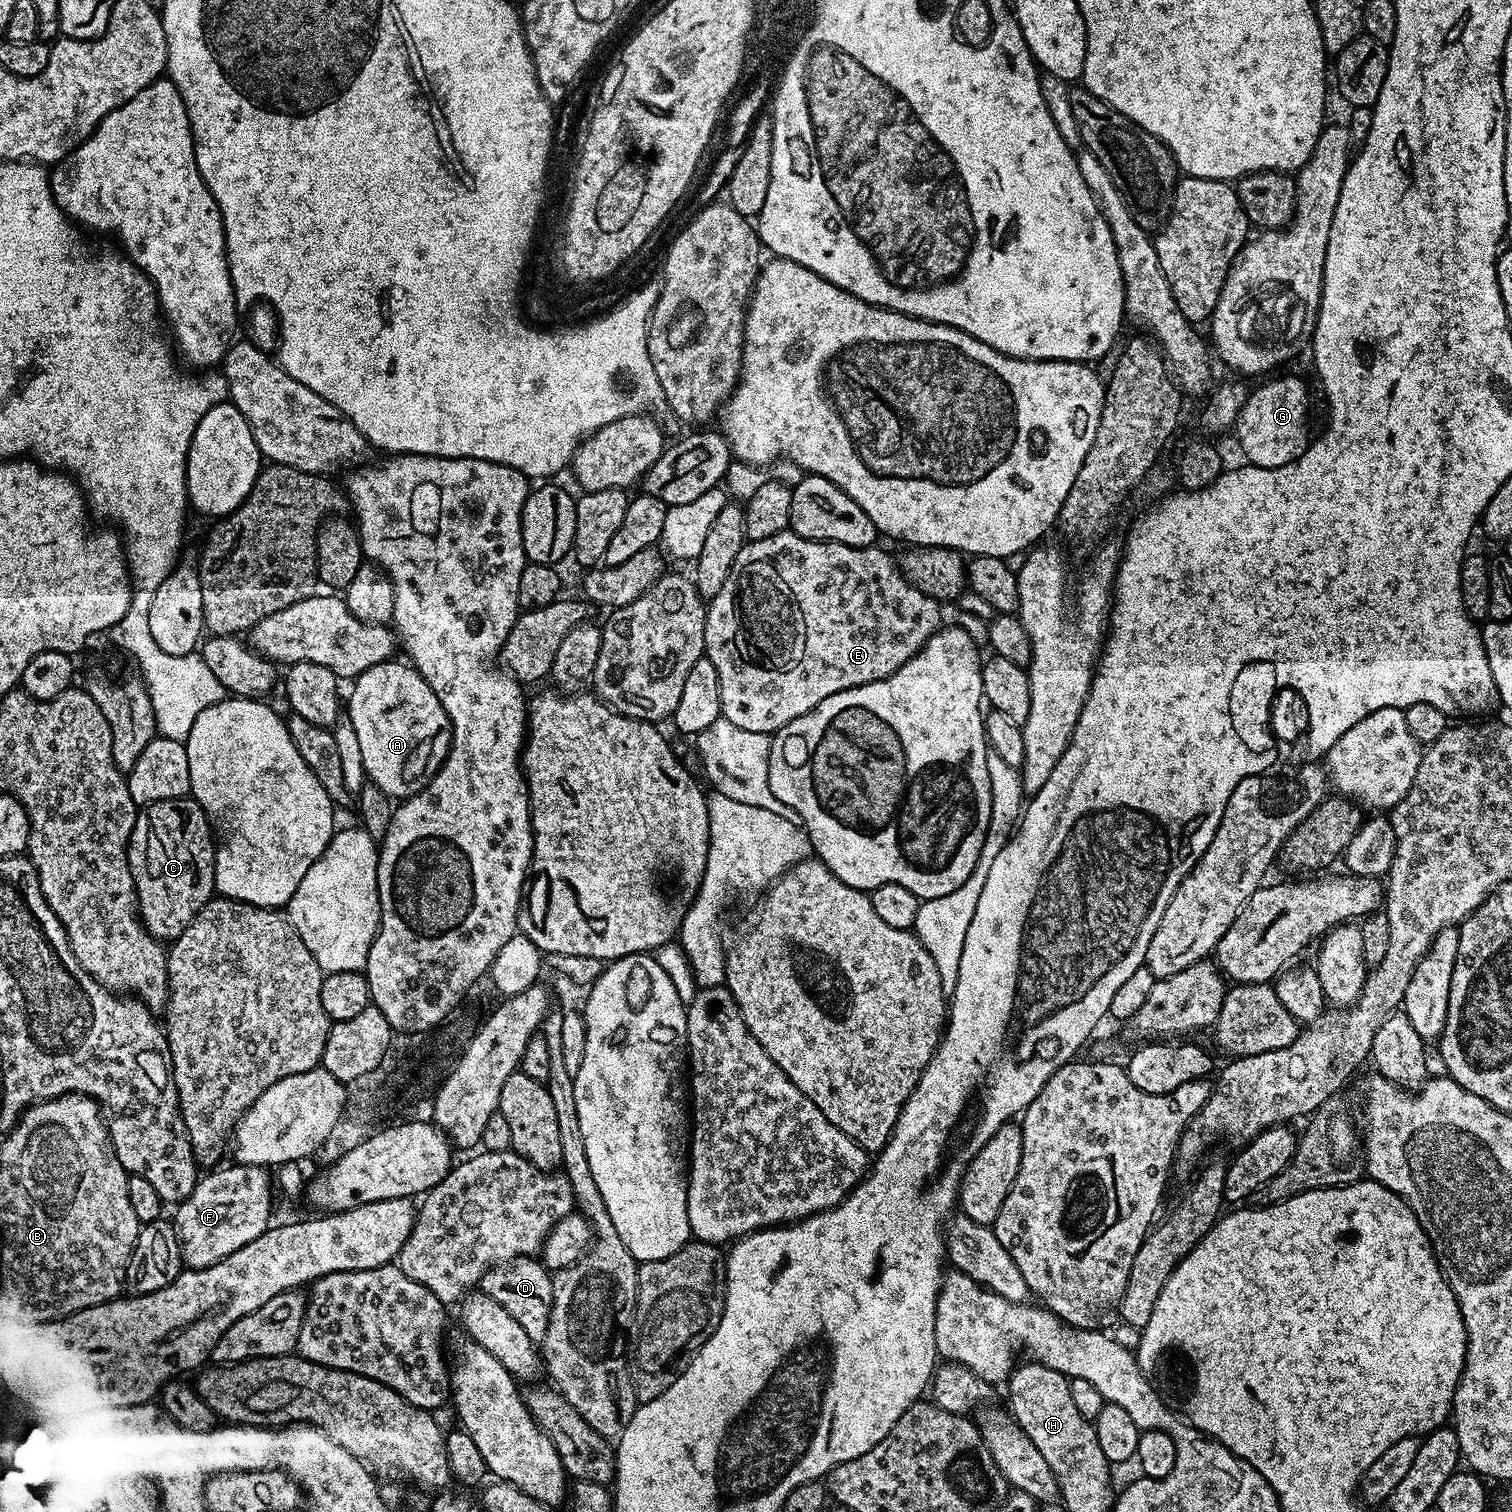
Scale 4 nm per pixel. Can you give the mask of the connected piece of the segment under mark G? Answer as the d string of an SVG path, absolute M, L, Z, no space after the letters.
M1280 376L1265 379L1249 391L1246 402L1240 407L1240 416L1236 419L1234 433L1240 448L1244 451L1244 460L1256 464L1259 468L1277 468L1286 466L1291 460L1297 460L1310 443L1308 436L1308 388L1296 376Z

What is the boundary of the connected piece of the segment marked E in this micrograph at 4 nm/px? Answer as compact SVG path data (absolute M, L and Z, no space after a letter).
M791 530L774 534L774 538L748 540L734 559L722 590L710 601L704 614L704 655L710 662L714 662L714 670L718 670L721 717L729 719L743 730L774 734L782 726L794 722L794 718L802 718L802 714L814 710L822 698L878 682L910 662L910 658L914 658L924 643L941 627L940 608L941 605L934 597L928 596L908 580L905 573L901 572L899 563L895 559L891 560L880 546L851 548L845 544L827 544L824 540L807 540Z

